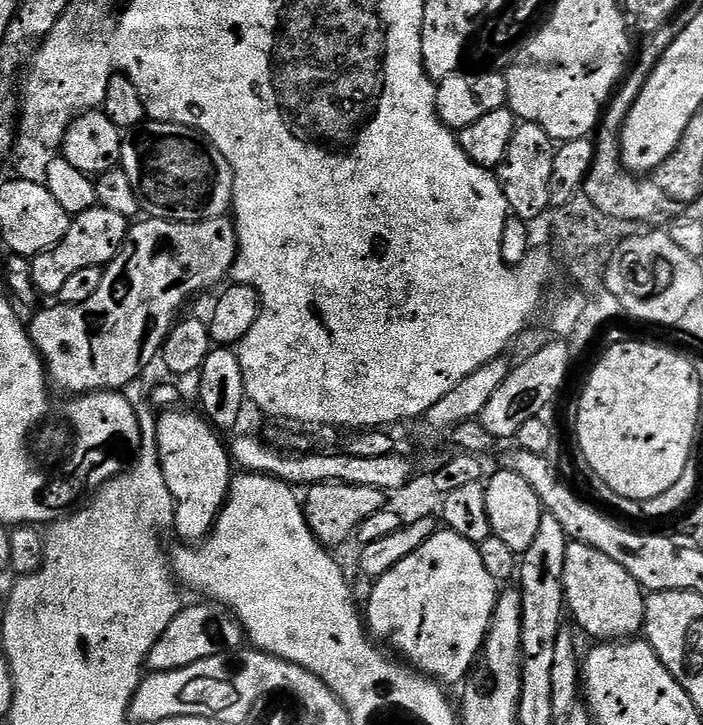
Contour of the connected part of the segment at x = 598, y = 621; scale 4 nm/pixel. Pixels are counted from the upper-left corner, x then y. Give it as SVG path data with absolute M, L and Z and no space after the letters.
M569 543L564 571L566 608L577 626L593 636L593 641L624 642L635 637L644 626L645 595L645 589L614 558L602 554L602 550L594 550L594 546Z

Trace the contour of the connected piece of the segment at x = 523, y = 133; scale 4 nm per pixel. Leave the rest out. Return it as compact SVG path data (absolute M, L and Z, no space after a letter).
M517 123L514 138L510 138L510 146L506 146L506 158L495 169L494 175L502 186L502 194L508 203L511 215L519 220L535 222L544 211L552 208L550 202L550 173L554 171L554 154L557 141L542 130L537 124Z

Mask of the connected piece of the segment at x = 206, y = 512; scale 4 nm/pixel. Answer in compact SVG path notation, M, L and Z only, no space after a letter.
M164 410L156 421L156 453L162 466L162 478L166 478L166 486L170 490L172 500L176 503L176 522L174 532L184 542L200 542L211 533L220 516L224 503L228 501L228 491L232 485L234 465L229 449L220 445L217 429L203 415L195 416L192 412L181 410Z

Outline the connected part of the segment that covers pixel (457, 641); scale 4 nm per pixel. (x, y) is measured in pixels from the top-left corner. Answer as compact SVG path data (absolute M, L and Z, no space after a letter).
M438 530L426 538L426 542L422 542L414 554L398 562L394 570L386 570L386 574L379 576L371 587L368 612L366 608L366 627L377 641L387 645L417 672L424 673L441 685L459 685L471 673L488 636L498 595L498 581L490 578L486 566L482 566L482 554L477 545L466 542L462 534Z

